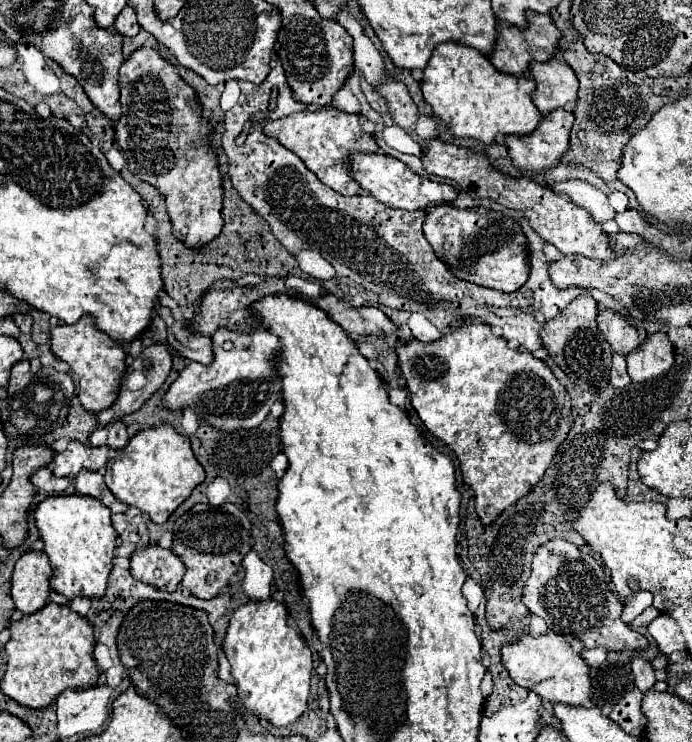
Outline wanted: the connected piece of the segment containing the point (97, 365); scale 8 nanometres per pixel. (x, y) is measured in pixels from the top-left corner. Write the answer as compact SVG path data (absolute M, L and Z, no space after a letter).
M83 316L77 324L55 326L51 330L51 352L63 362L67 362L71 372L79 380L79 400L85 410L101 412L113 406L127 368L127 354L117 340L107 336L105 332L99 332L93 320L89 316Z

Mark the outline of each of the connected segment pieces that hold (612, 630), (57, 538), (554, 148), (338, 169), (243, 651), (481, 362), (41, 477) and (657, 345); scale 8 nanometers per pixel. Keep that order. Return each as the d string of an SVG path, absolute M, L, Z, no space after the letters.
M555 538L537 548L531 562L531 576L523 588L523 602L531 614L539 616L539 606L549 606L549 630L575 636L587 648L603 646L605 650L631 650L637 652L647 646L647 638L631 630L623 620L623 606L605 584L601 564L585 552L579 552L567 540Z
M51 496L43 500L35 510L35 522L41 534L41 540L45 544L43 552L49 556L53 578L51 588L69 600L81 596L81 598L103 598L109 574L113 570L113 558L115 558L115 546L117 546L117 532L111 524L111 510L103 506L97 498L91 496Z
M567 110L549 112L549 116L543 116L539 126L525 136L505 136L505 144L509 148L509 156L517 168L527 168L533 172L545 172L547 168L559 164L561 156L569 148L569 132L573 126L573 114Z
M321 108L317 112L297 112L291 116L283 116L277 120L271 120L263 126L265 136L275 138L279 144L283 144L287 150L295 152L305 166L329 188L343 196L357 196L361 192L361 186L349 176L349 156L359 150L377 152L377 142L371 134L363 132L359 116L347 114L337 108Z
M259 600L239 606L229 622L223 652L237 682L239 704L273 726L293 724L305 710L311 682L311 648L287 626L287 608L281 602Z
M463 320L461 326L457 328L451 328L451 332L443 334L439 340L435 342L419 342L419 340L411 340L411 342L403 342L397 346L397 356L399 356L399 368L401 368L401 374L403 378L407 380L407 390L409 390L409 396L411 396L411 406L417 410L419 418L423 420L423 424L427 426L427 430L439 438L441 442L445 442L453 452L455 456L459 458L461 462L461 474L463 474L463 480L473 488L475 492L475 510L481 518L483 524L491 524L505 508L509 508L513 502L517 502L519 498L523 498L531 488L533 484L537 484L545 470L549 468L549 464L553 462L553 456L555 456L555 450L559 448L561 440L565 440L567 432L571 430L573 426L573 414L571 414L571 402L569 402L569 394L565 392L565 388L559 384L559 380L553 376L551 368L543 362L543 360L537 360L533 358L529 352L521 352L521 350L511 350L507 346L507 342L503 338L497 338L493 332L491 332L491 326L485 324L483 320Z
M39 468L33 476L31 476L31 482L39 488L39 490L45 490L45 492L63 492L67 490L69 486L69 480L67 478L55 478L51 468Z
M663 330L647 336L639 344L637 352L631 352L627 356L627 370L633 382L653 380L655 376L667 372L671 364L673 364L673 344L669 342Z

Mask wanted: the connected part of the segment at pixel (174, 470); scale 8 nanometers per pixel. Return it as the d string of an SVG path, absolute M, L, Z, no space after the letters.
M169 424L141 430L125 448L113 452L113 462L107 464L105 472L105 484L113 496L149 514L157 524L163 524L203 480L205 470L197 462L189 438Z

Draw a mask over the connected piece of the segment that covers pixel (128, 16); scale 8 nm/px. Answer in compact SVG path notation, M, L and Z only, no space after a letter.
M131 6L123 8L123 12L117 16L117 20L113 24L113 30L121 36L129 36L129 38L137 36L139 24L137 24L137 18L135 18L135 10Z

